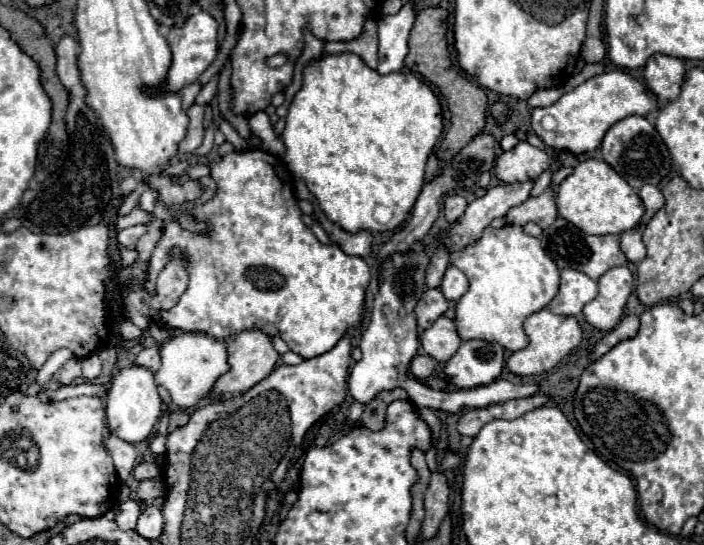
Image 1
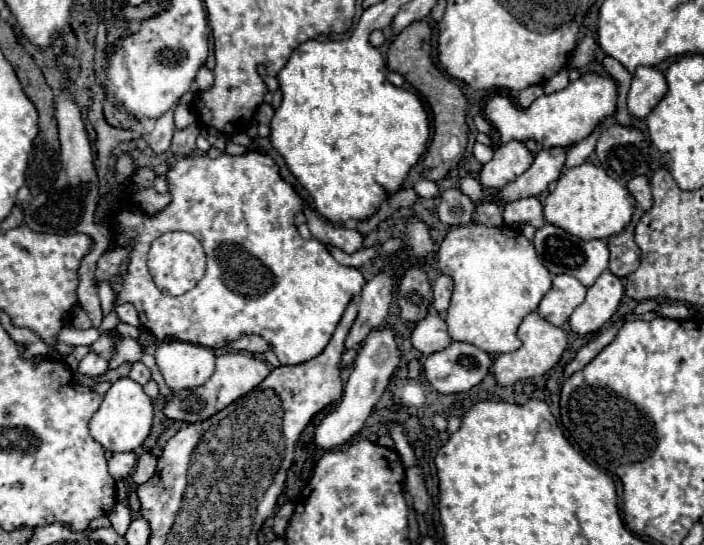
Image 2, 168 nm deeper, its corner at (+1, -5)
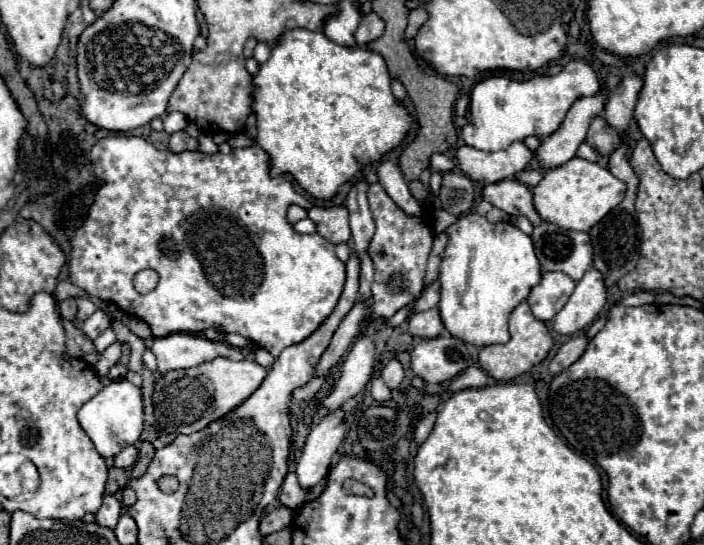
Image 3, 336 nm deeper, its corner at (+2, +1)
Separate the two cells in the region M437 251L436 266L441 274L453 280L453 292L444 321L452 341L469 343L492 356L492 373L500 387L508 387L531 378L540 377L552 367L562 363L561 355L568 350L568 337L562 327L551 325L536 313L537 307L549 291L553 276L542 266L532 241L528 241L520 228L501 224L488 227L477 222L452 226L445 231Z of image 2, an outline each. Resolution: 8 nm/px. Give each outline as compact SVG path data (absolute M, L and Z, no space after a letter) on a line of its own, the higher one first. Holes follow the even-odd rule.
M472 221L468 225L449 227L436 251L437 268L441 274L453 280L450 305L444 317L451 340L469 343L492 357L517 351L521 347L521 340L517 337L521 320L529 313L536 312L553 280L552 274L539 261L532 241L521 234L520 228L504 224L488 227Z
M533 312L521 320L517 331L517 337L521 340L521 347L517 351L502 353L492 358L490 372L500 387L508 387L531 378L540 377L552 367L562 363L561 355L566 355L568 350L568 337L562 327L551 325L549 321L540 317L539 313Z

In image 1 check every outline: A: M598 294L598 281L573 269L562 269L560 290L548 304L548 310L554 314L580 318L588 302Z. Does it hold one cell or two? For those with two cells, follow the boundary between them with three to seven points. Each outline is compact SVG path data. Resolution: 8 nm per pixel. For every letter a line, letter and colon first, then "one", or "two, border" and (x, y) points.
A: one

